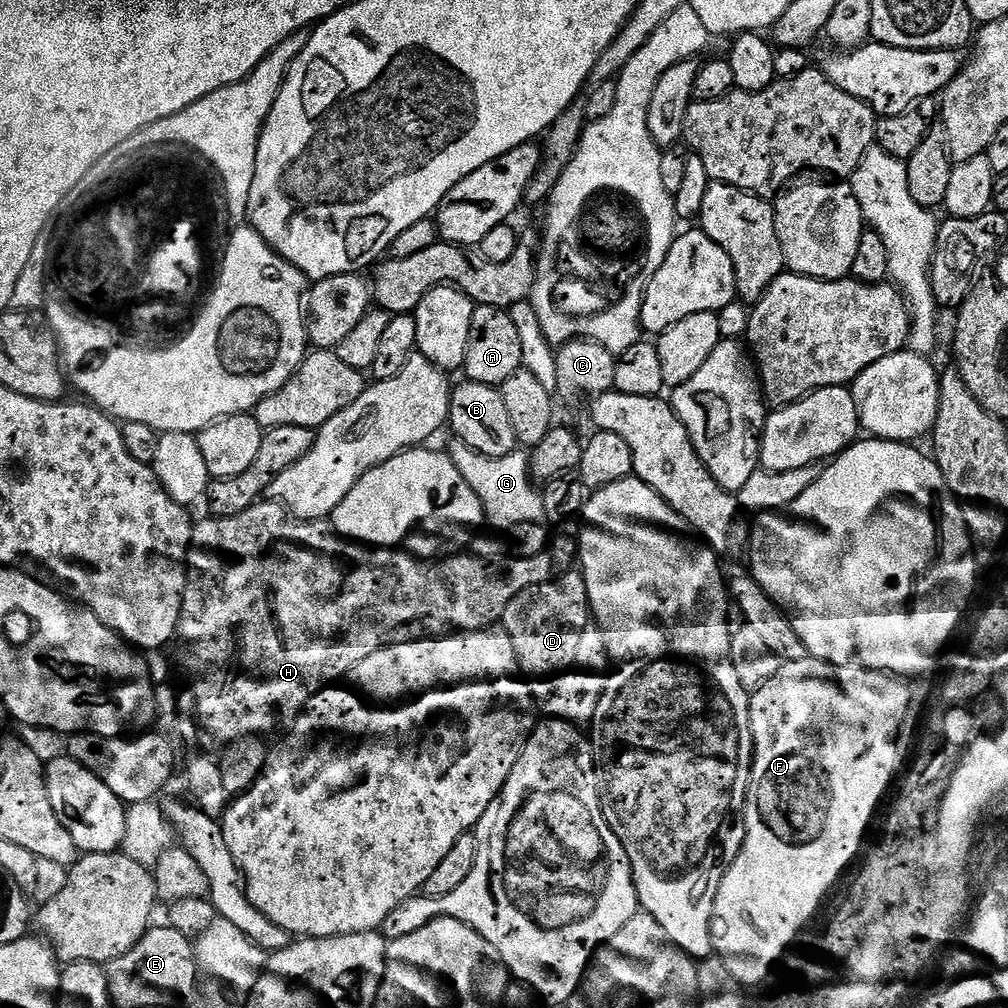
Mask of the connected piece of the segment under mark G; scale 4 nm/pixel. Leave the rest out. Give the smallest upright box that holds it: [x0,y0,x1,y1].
[447,439,544,530]

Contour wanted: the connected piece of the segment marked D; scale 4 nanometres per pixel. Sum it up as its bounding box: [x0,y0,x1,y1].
[502,570,590,681]

